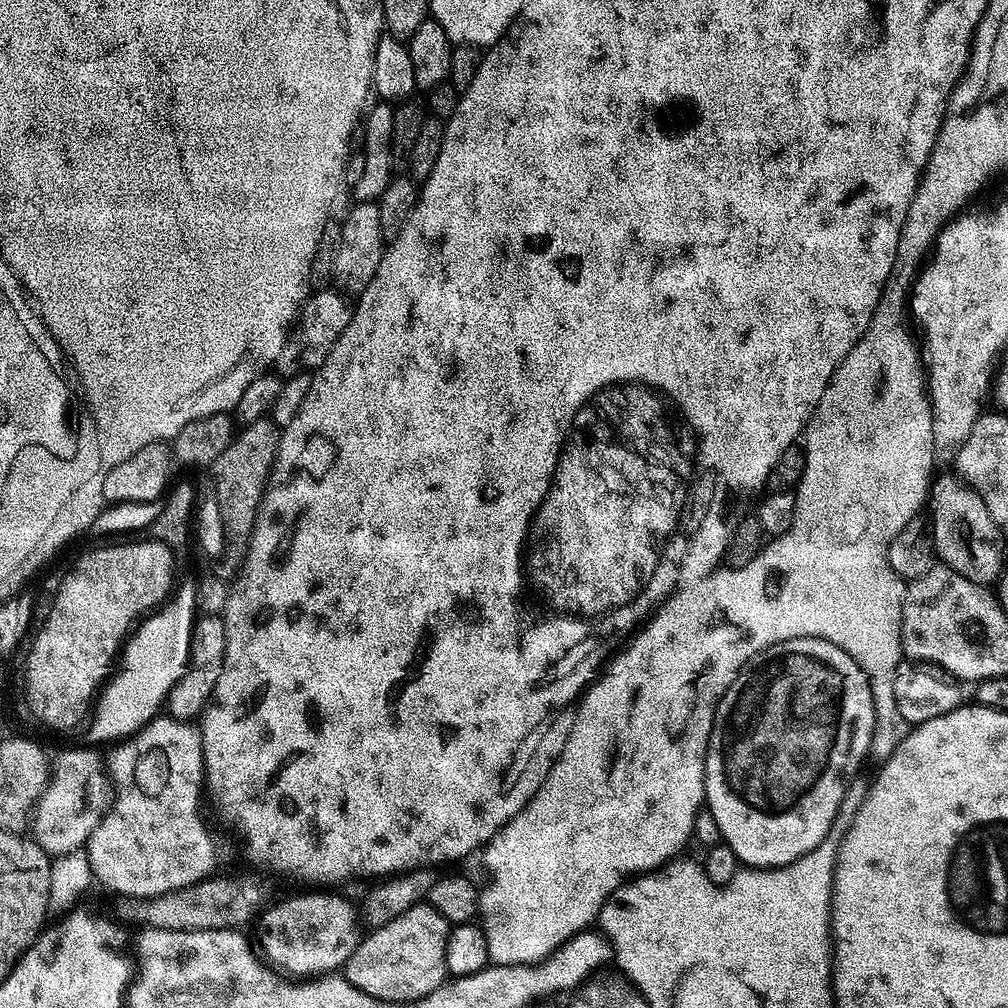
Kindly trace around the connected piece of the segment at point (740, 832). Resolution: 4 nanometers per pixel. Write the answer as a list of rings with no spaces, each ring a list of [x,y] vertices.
[[[813,636],[790,638],[786,642],[778,642],[754,654],[744,663],[744,667],[740,669],[734,682],[730,682],[730,686],[718,702],[704,759],[704,799],[707,811],[714,814],[714,822],[718,822],[721,841],[728,844],[730,850],[734,850],[737,861],[741,865],[750,868],[786,866],[802,858],[802,854],[814,850],[814,846],[818,846],[818,842],[826,838],[826,834],[832,828],[832,823],[836,820],[838,806],[842,806],[842,794],[846,794],[846,786],[852,781],[853,776],[861,771],[860,763],[868,756],[870,738],[874,734],[874,710],[876,709],[872,694],[866,674],[858,662],[850,658],[846,650],[822,638]]]

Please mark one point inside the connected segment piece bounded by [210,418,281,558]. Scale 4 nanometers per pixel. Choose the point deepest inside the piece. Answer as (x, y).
(239, 475)

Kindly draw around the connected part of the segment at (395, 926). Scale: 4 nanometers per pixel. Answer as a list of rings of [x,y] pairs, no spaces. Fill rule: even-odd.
[[[425,902],[418,906],[410,906],[406,914],[394,918],[387,926],[373,928],[357,944],[354,954],[344,964],[342,974],[358,990],[370,994],[370,998],[378,998],[386,1002],[410,1002],[418,998],[426,998],[430,990],[438,990],[445,980],[449,979],[446,966],[446,938],[448,937],[449,922],[434,910],[431,904]]]

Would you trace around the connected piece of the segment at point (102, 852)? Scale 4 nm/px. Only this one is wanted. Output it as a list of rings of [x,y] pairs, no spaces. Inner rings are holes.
[[[167,714],[157,715],[144,728],[117,743],[106,756],[106,771],[114,795],[110,810],[98,822],[86,845],[90,870],[95,883],[117,892],[117,897],[133,896],[148,900],[170,890],[185,888],[209,879],[216,864],[212,836],[199,816],[204,786],[204,751],[199,727],[187,720],[175,720]]]

